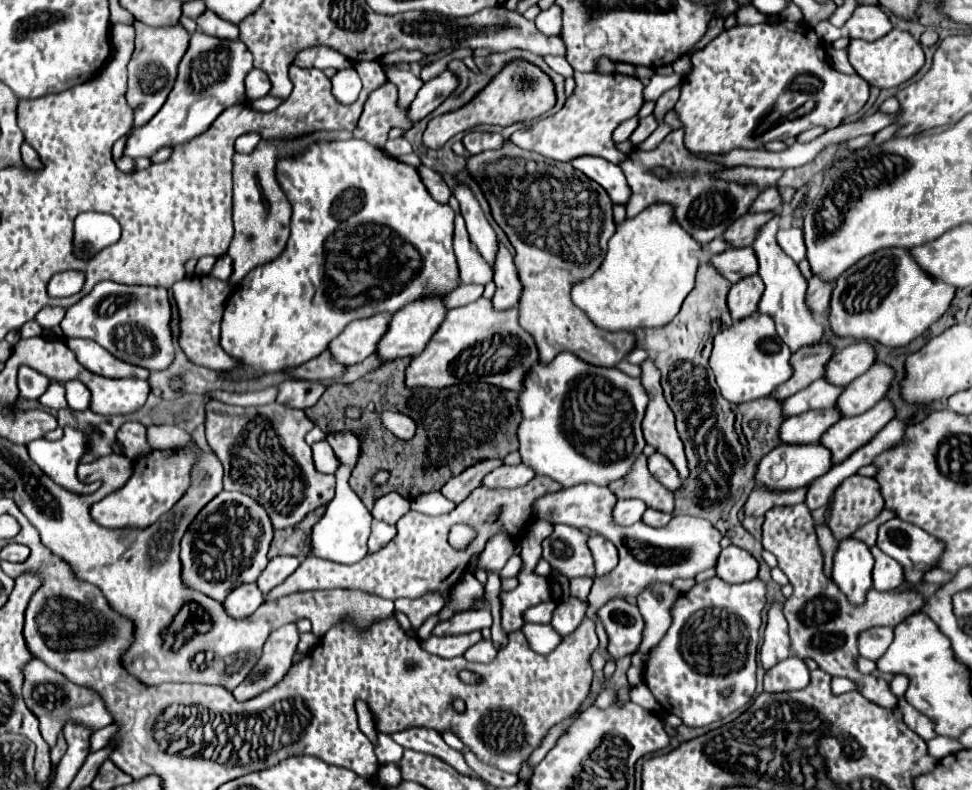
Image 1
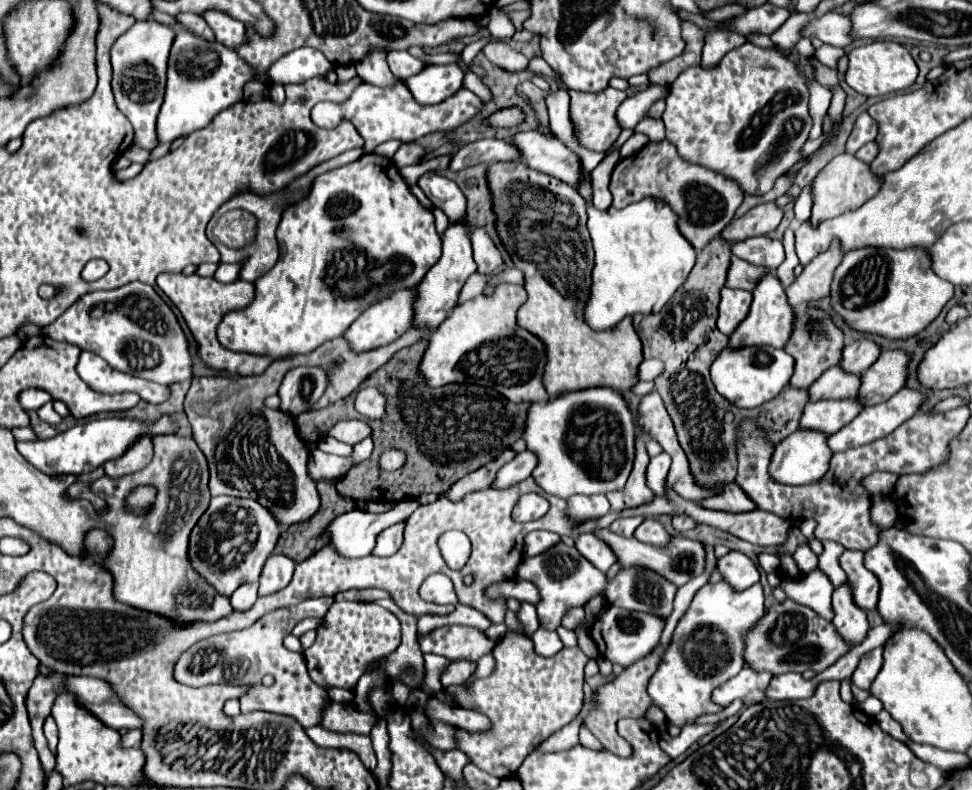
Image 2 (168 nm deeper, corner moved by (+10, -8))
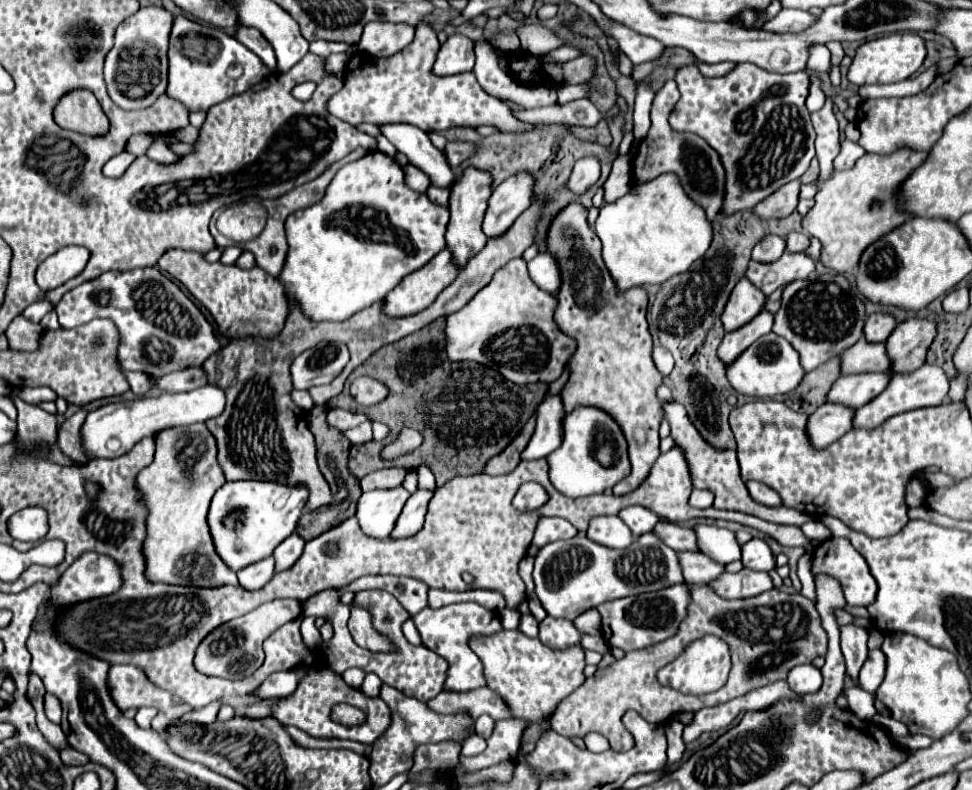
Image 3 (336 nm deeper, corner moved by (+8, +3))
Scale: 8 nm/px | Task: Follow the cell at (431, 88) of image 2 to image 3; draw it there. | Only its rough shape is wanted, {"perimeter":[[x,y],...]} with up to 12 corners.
{"perimeter":[[449,35],[437,53],[433,73],[473,71],[473,41]]}

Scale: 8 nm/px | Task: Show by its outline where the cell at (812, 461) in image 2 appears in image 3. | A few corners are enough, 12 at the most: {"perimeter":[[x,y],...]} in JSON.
{"perimeter":[[825,403],[809,417],[813,447],[823,449],[853,427],[855,409]]}

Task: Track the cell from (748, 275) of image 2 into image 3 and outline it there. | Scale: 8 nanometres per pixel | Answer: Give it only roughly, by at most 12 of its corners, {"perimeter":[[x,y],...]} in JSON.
{"perimeter":[[807,253],[773,265],[751,261],[747,279],[765,295],[815,273]]}

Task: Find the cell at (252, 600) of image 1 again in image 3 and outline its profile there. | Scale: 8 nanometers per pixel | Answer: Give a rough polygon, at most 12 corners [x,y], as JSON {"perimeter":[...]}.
{"perimeter":[[275,557],[247,565],[239,585],[261,589],[275,575]]}

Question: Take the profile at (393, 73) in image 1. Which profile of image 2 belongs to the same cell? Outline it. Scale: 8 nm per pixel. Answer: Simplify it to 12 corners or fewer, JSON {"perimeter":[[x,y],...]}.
{"perimeter":[[371,52],[355,68],[365,82],[391,88],[395,74],[387,52]]}

